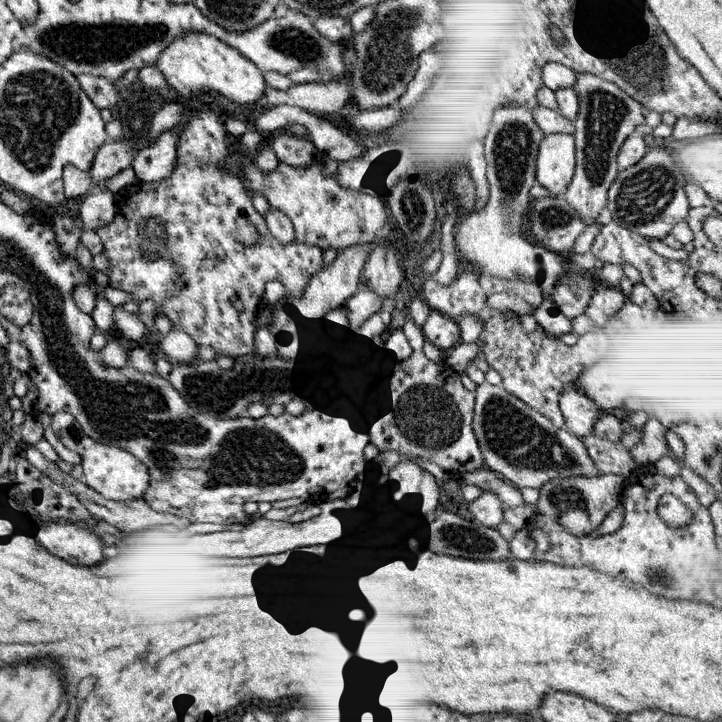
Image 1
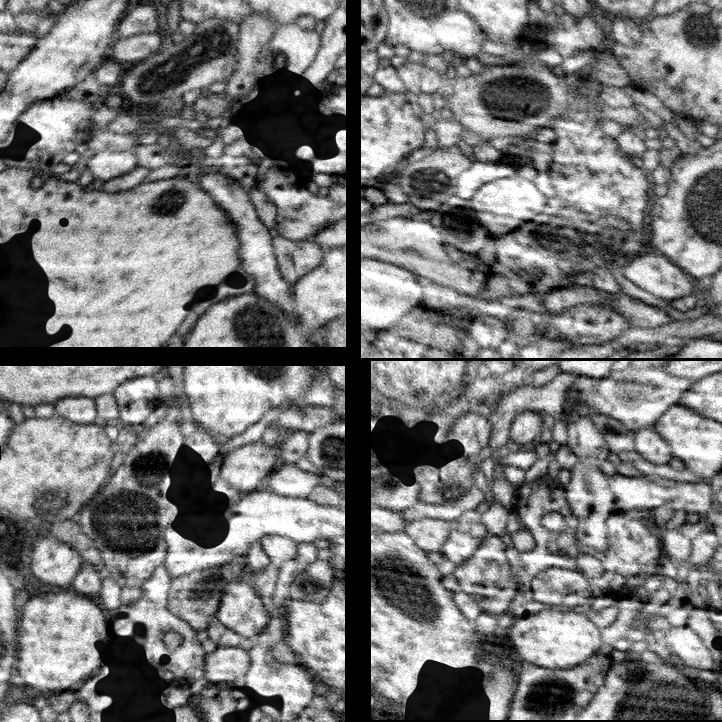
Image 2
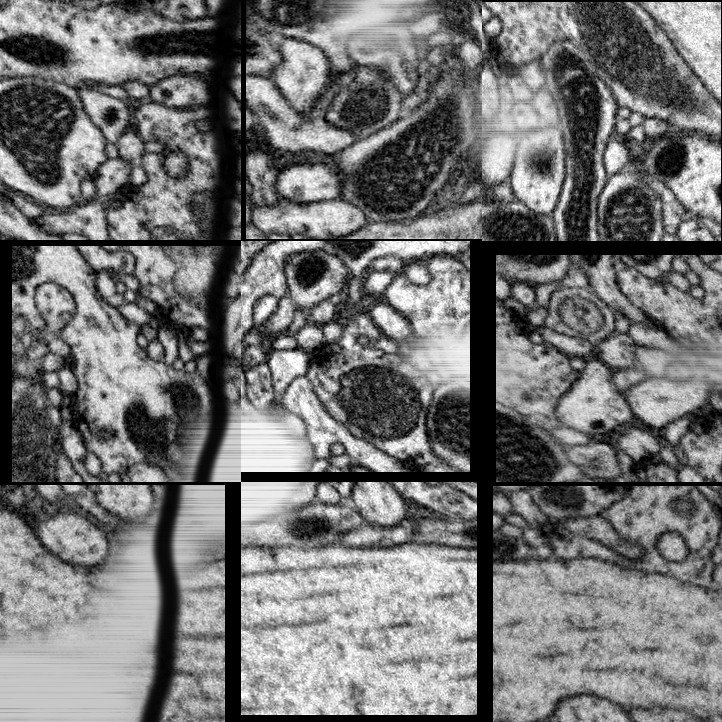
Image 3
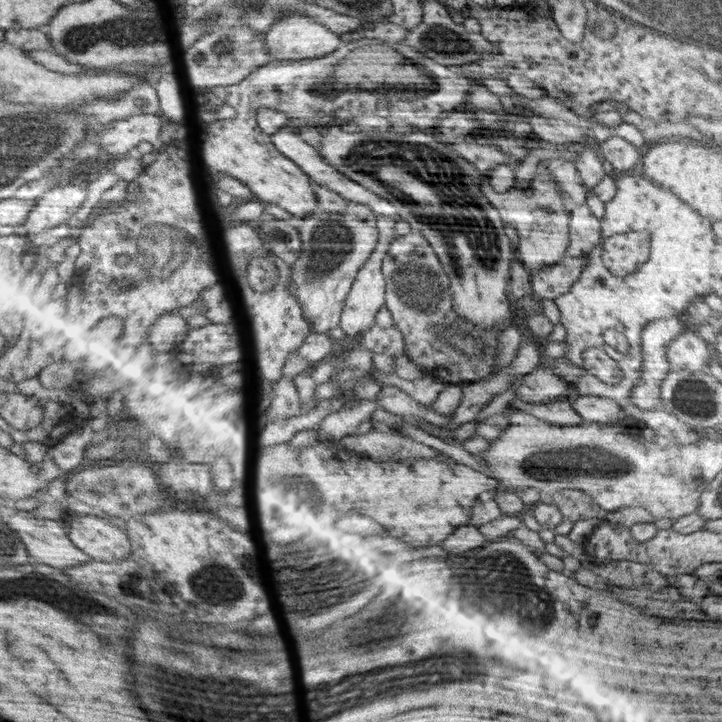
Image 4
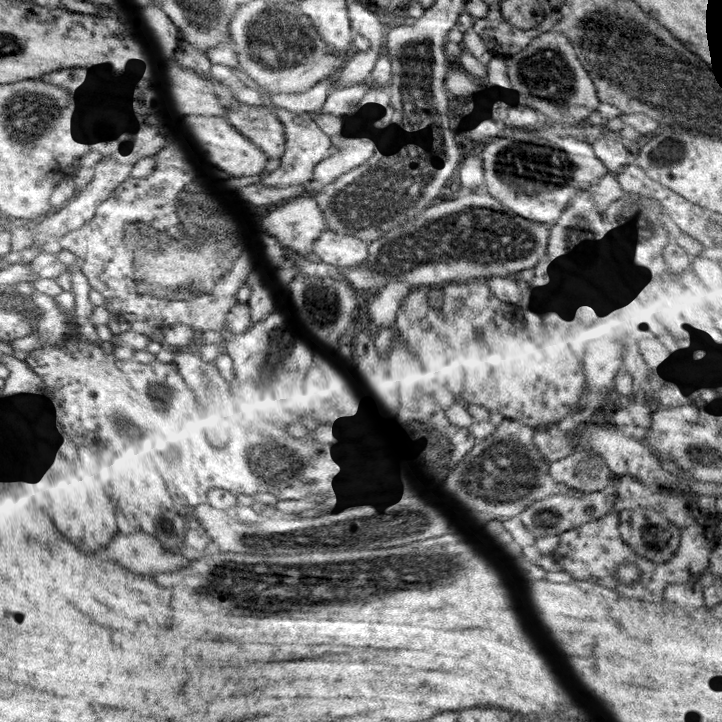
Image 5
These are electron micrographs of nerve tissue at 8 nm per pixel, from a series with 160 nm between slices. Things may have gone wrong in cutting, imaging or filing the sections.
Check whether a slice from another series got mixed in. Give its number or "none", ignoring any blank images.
2

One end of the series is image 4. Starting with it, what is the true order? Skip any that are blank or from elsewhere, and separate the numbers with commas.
4, 5, 3, 1

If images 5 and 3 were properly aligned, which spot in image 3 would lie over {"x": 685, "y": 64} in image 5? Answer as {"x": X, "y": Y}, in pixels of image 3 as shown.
{"x": 690, "y": 74}

